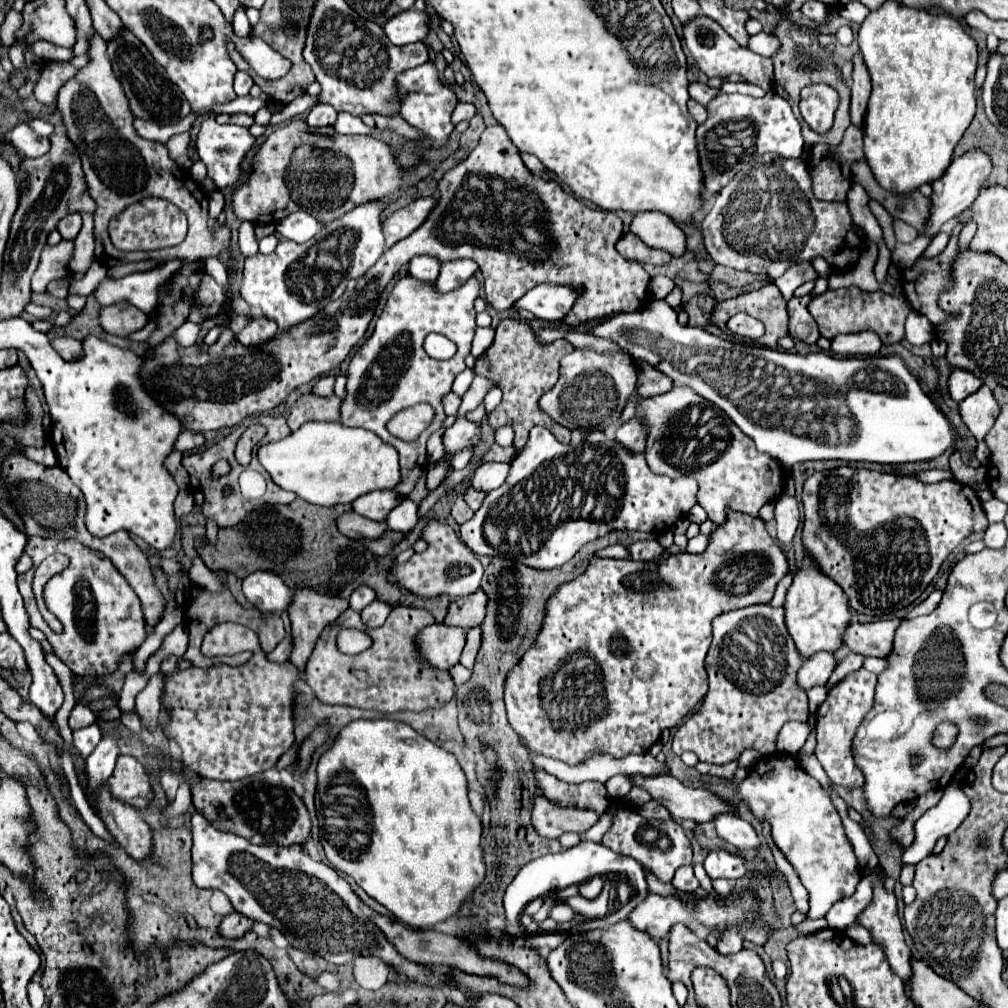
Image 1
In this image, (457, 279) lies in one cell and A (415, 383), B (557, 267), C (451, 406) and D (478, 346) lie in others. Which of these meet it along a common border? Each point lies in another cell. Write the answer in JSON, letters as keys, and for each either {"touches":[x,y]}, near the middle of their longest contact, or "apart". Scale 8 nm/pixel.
{"A":{"touches":[452,289]},"B":{"touches":[462,258]},"C":"apart","D":"apart"}

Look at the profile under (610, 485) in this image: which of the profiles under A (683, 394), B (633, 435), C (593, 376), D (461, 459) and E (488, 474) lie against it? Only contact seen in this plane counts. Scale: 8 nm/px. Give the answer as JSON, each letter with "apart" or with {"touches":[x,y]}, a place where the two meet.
{"A":{"touches":[652,470]},"B":{"touches":[625,448]},"C":{"touches":[595,430]},"D":"apart","E":{"touches":[504,481]}}

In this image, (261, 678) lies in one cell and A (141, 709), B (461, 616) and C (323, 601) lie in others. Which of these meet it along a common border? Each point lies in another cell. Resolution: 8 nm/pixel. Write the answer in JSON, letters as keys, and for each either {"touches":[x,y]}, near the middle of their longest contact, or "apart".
{"A":{"touches":[161,691]},"B":"apart","C":{"touches":[295,666]}}

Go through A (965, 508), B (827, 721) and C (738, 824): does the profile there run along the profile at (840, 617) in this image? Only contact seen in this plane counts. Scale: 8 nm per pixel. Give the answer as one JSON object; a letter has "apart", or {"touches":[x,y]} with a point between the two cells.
{"A":{"touches":[831,579]},"B":"apart","C":"apart"}

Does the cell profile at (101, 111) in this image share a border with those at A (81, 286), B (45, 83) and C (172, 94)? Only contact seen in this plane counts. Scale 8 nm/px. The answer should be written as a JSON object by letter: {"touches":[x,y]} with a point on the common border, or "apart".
{"A":{"touches":[101,262]},"B":{"touches":[63,84]},"C":{"touches":[118,80]}}

